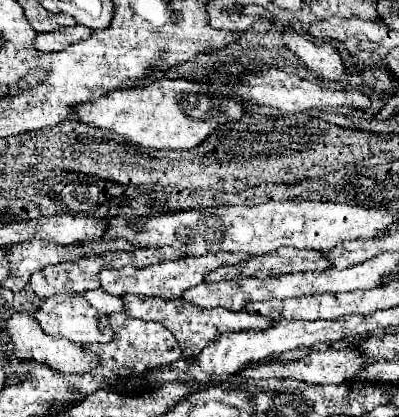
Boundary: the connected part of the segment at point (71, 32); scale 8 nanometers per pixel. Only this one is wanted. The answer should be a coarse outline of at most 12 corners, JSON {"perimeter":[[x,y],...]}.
{"perimeter":[[83,25],[39,33],[35,47],[51,53],[87,39],[91,31]]}

